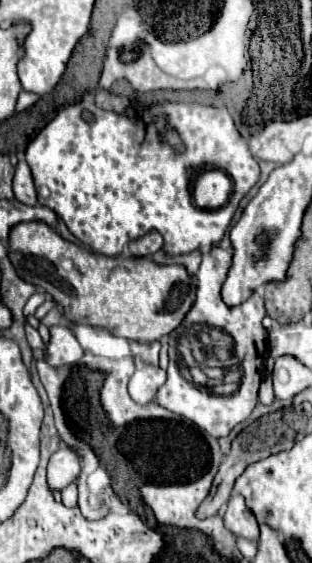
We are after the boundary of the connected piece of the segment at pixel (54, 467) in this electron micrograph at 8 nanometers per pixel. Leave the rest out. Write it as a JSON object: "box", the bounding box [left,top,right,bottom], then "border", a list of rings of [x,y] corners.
{"box":[47,449,79,491],"border":[[[61,449],[51,455],[47,465],[49,491],[63,491],[79,477],[79,455],[71,449]]]}

